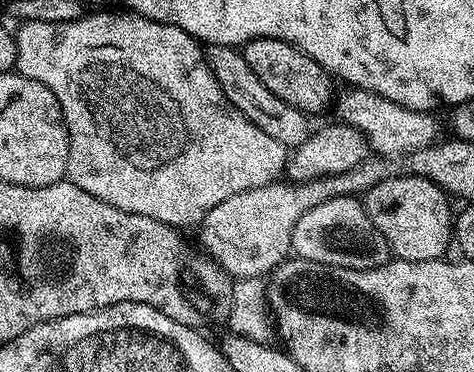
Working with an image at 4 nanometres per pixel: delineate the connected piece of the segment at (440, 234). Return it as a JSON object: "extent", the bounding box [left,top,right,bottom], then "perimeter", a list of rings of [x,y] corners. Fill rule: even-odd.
{"extent":[362,175,453,261],"perimeter":[[[392,175],[362,198],[373,227],[385,235],[388,250],[400,261],[437,261],[453,245],[453,209],[440,185],[414,175]]]}

